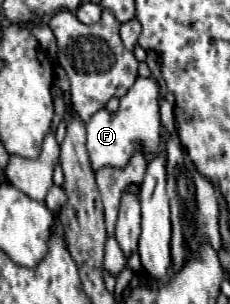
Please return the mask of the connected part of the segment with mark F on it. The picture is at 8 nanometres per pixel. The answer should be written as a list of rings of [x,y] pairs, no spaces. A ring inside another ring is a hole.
[[[138,77],[132,89],[120,99],[120,109],[116,113],[100,109],[98,113],[92,115],[92,119],[86,123],[86,149],[94,171],[106,165],[124,167],[134,153],[134,141],[140,141],[142,149],[148,153],[158,151],[158,137],[160,137],[158,101],[160,101],[158,81],[154,77]]]

